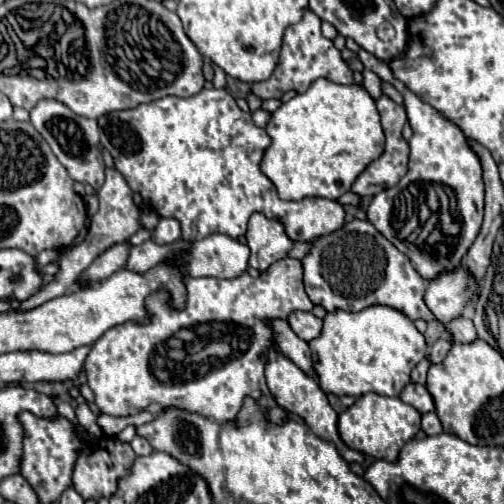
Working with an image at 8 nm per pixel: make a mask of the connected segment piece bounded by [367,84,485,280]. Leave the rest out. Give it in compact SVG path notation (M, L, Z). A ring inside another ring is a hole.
M393 84L403 94L407 120L413 128L409 140L409 170L397 186L381 190L369 204L369 222L417 268L425 280L437 272L457 268L473 244L483 222L483 168L479 156L469 146L463 132L425 104L401 84ZM443 184L443 186L435 186ZM435 220L439 232L421 232L421 224Z

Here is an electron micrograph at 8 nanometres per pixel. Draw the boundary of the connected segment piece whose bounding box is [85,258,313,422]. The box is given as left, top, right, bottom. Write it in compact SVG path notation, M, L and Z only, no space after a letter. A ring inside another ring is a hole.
M283 258L271 264L259 278L251 278L243 272L237 278L183 278L187 288L185 308L173 308L171 296L165 288L155 290L145 300L147 322L123 322L107 330L91 348L85 358L87 384L95 394L95 404L103 414L111 416L133 416L139 410L149 410L151 414L163 412L163 408L177 406L189 412L199 412L211 420L227 422L233 420L241 408L245 396L259 398L267 394L267 384L263 376L267 350L273 348L273 332L263 322L265 318L287 318L295 310L311 310L303 280L301 262L293 258Z

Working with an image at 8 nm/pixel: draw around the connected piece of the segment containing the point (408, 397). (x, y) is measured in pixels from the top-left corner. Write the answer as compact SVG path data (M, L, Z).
M409 382L409 384L401 390L399 398L401 398L403 402L411 404L413 408L417 408L421 414L425 414L425 412L433 412L433 410L435 410L435 408L433 408L433 398L429 396L427 388L421 386L421 384L413 384L413 382Z

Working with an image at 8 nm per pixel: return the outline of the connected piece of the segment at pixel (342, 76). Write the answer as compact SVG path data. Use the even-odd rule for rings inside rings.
M305 8L301 22L285 28L281 54L279 54L279 60L277 60L277 66L271 78L251 84L251 94L255 94L261 100L281 98L281 94L289 90L295 90L297 94L301 94L317 78L327 78L327 80L333 80L335 84L353 84L353 72L341 58L341 52L333 46L331 40L327 40L321 34L321 18L313 14L309 8Z

